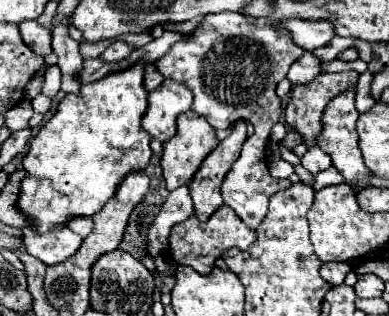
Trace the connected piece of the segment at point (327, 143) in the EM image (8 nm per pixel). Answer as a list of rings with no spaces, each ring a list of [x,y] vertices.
[[[351,86],[351,88],[347,88],[347,92],[341,92],[339,96],[335,96],[335,100],[331,100],[331,104],[327,104],[327,108],[323,112],[323,120],[321,120],[323,130],[317,136],[317,146],[331,156],[333,166],[345,176],[345,182],[353,184],[357,180],[359,182],[357,190],[361,190],[361,188],[369,186],[371,172],[363,164],[363,156],[357,146],[357,128],[355,126],[357,126],[359,112],[355,110],[355,92],[357,92],[357,88]]]

